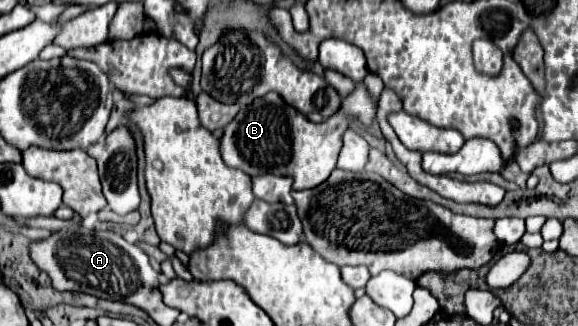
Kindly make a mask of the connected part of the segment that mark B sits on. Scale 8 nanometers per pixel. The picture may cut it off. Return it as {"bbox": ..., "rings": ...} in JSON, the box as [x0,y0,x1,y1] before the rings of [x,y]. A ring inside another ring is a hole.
{"bbox":[222,84,376,190],"rings":[[[358,84],[341,104],[341,109],[324,124],[310,122],[304,114],[288,106],[278,94],[256,98],[250,106],[242,108],[232,124],[226,126],[222,136],[222,158],[228,166],[238,168],[250,176],[276,174],[290,176],[294,190],[308,190],[322,184],[336,168],[336,158],[342,150],[342,134],[349,118],[357,118],[370,127],[376,120],[376,106],[368,96],[364,84]]]}

